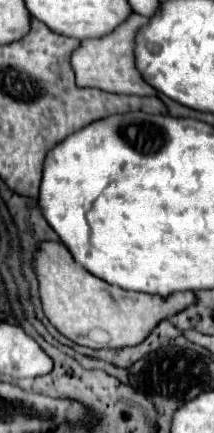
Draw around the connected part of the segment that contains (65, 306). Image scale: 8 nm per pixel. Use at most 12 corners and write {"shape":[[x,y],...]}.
{"shape":[[38,242],[42,310],[72,342],[136,346],[196,300],[114,288]]}

